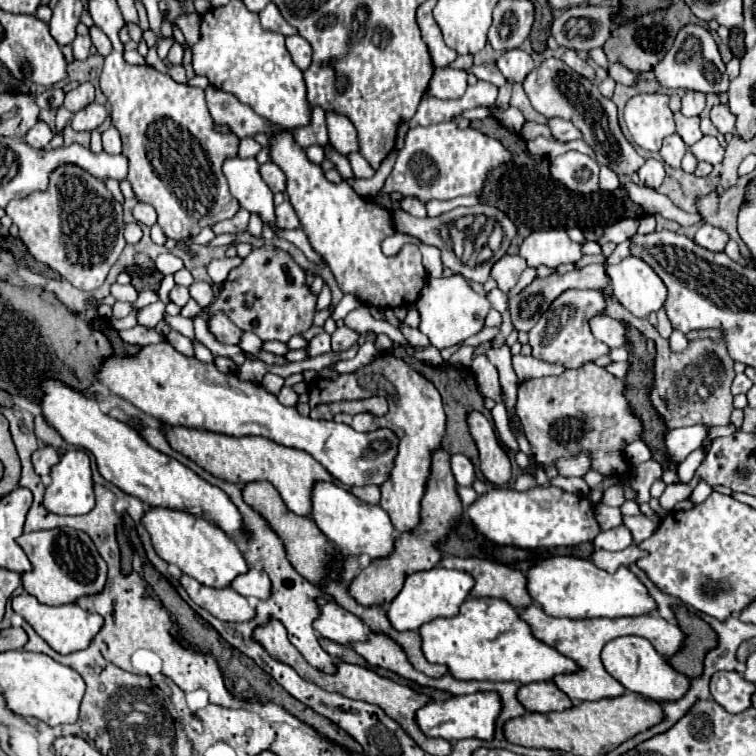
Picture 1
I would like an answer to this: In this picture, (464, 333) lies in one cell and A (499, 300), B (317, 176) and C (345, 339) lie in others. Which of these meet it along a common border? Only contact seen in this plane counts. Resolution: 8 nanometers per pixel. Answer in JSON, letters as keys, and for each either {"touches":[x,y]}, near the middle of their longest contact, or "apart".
{"A":{"touches":[488,300]},"B":{"touches":[421,290]},"C":"apart"}

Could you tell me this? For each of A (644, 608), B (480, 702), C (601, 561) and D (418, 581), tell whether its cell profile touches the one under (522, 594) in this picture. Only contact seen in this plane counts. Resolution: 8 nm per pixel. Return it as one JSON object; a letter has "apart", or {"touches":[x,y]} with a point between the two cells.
{"A":{"touches":[528,589]},"B":"apart","C":"apart","D":{"touches":[462,570]}}

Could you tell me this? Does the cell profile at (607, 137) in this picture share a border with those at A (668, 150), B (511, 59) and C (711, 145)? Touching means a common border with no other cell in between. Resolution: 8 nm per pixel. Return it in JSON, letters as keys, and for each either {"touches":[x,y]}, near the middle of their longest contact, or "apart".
{"A":"apart","B":{"touches":[528,74]},"C":"apart"}

